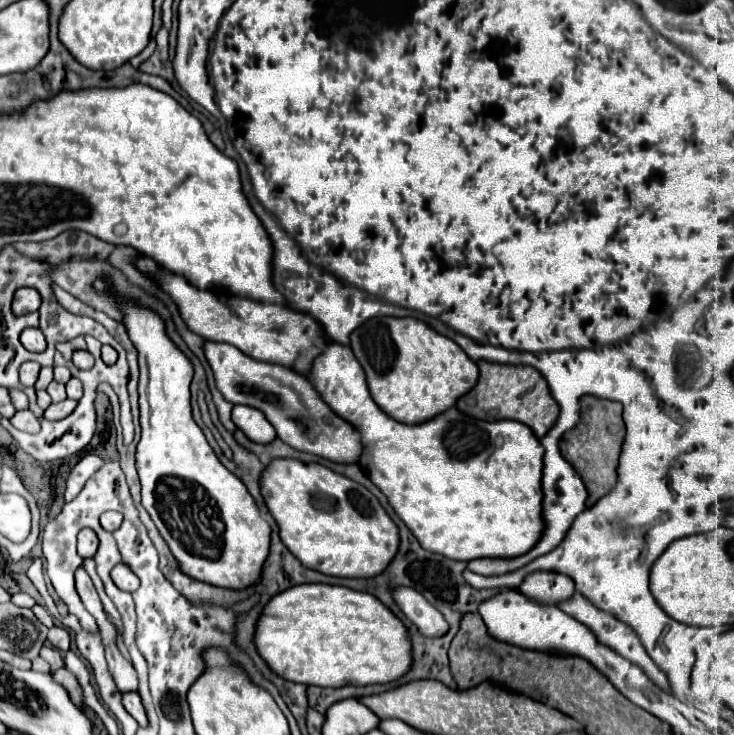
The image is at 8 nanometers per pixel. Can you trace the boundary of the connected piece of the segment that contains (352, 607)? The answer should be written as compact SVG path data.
M304 583L276 593L262 609L254 631L254 647L282 679L304 679L292 683L318 685L318 687L344 687L344 685L370 685L388 683L398 679L410 669L410 639L402 621L386 609L374 595L354 591L340 585Z

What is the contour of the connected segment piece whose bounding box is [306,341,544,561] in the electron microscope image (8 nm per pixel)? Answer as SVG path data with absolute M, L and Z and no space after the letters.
M330 341L326 349L314 359L306 379L320 393L322 401L344 417L360 435L364 451L360 467L370 481L386 495L394 513L412 531L418 543L448 559L470 561L476 557L518 557L528 551L542 533L542 455L544 447L536 435L520 421L480 421L464 415L456 407L428 419L424 423L406 425L388 417L370 397L364 371L348 345Z

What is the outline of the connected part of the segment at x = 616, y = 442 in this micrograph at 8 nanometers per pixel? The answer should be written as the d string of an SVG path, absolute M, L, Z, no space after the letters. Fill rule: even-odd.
M584 395L580 399L580 423L564 433L560 439L560 451L566 457L566 461L578 471L578 475L584 479L584 485L588 489L586 507L592 507L602 495L606 495L614 481L616 481L616 465L618 465L618 453L620 445L626 433L624 421L622 421L622 403L608 401L592 395Z

